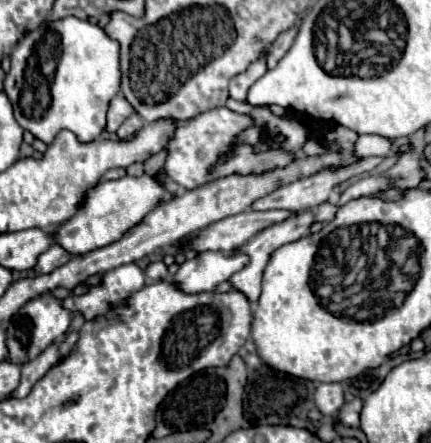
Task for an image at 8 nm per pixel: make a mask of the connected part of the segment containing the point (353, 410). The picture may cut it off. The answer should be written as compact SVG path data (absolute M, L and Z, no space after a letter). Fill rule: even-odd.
M354 397L350 403L346 403L346 405L338 411L336 419L338 419L342 425L358 427L358 425L360 425L360 411L362 411L362 399Z

